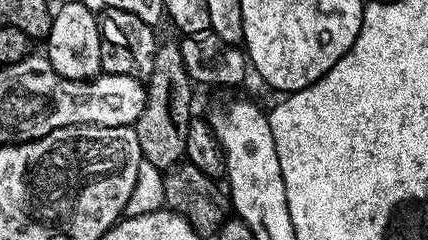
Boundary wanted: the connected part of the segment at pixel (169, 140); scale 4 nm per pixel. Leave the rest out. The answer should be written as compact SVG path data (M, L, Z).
M160 43L155 49L153 70L145 84L147 101L134 122L137 142L141 142L141 154L146 163L160 170L174 168L187 155L185 138L193 119L191 113L191 88L193 81L185 70L185 62L179 53L178 43Z

